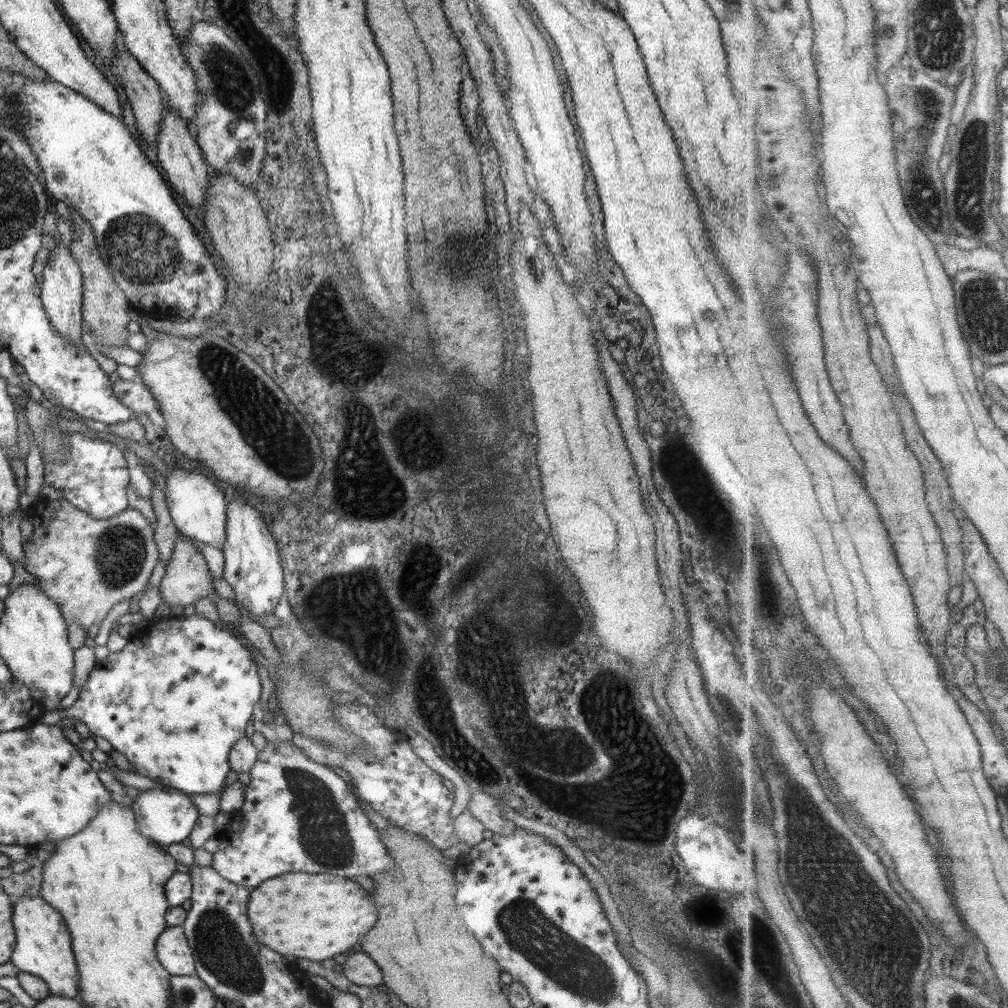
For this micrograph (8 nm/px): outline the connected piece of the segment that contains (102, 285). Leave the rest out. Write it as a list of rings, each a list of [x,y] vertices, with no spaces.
[[[70,207],[69,210],[71,211],[71,230],[73,232],[69,250],[71,256],[79,264],[83,276],[84,290],[81,300],[83,320],[90,326],[97,344],[102,343],[109,347],[126,346],[130,336],[126,330],[126,325],[130,322],[128,311],[126,311],[129,304],[127,296],[116,284],[113,274],[100,257],[92,225],[74,207]]]

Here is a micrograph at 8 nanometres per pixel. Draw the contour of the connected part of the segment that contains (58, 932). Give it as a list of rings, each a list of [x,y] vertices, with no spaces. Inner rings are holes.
[[[40,895],[13,897],[12,922],[15,928],[16,942],[11,961],[20,971],[40,977],[49,988],[49,994],[74,998],[79,994],[79,972],[71,943],[71,936],[61,914],[52,908]]]

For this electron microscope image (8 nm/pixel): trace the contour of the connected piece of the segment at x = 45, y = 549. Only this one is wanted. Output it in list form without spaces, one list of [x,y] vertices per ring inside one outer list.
[[[38,498],[38,502],[24,512],[32,519],[31,537],[22,543],[24,558],[21,564],[38,579],[41,590],[52,598],[66,620],[67,635],[74,649],[86,644],[90,626],[99,626],[115,604],[132,597],[138,597],[146,589],[154,566],[158,562],[158,547],[154,541],[154,529],[150,522],[133,507],[110,518],[97,519],[78,510],[65,499]]]

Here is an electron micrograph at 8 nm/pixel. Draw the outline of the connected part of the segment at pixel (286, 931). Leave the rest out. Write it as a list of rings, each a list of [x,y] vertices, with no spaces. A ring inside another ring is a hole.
[[[286,873],[280,877],[271,878],[261,882],[260,886],[250,890],[246,916],[252,925],[253,935],[270,950],[282,954],[282,956],[294,956],[294,958],[306,958],[306,960],[326,960],[334,954],[342,954],[350,950],[366,932],[368,922],[370,928],[376,922],[376,906],[370,900],[368,892],[362,890],[356,882],[340,878],[340,876],[328,876],[328,874]]]

